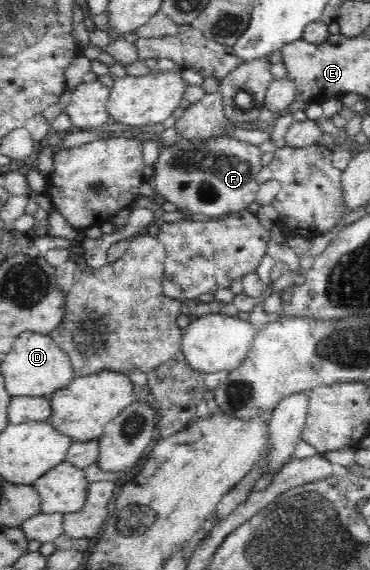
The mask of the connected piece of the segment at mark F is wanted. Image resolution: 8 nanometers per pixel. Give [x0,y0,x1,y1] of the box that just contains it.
[150,134,262,217]

